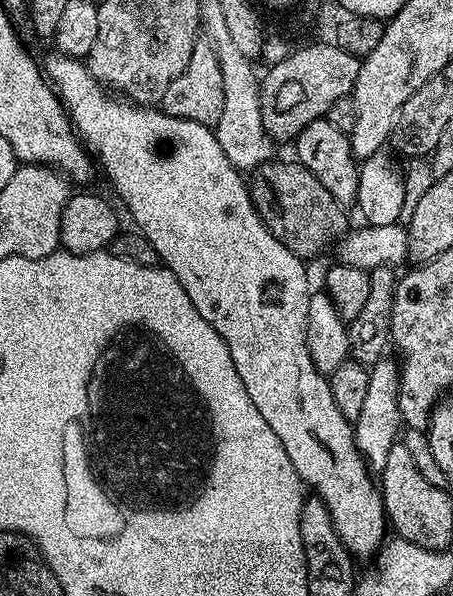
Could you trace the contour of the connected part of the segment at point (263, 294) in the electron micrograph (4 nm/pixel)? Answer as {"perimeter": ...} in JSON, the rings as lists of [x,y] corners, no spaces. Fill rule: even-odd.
{"perimeter":[[[60,52],[54,53],[54,55],[49,63],[44,63],[44,73],[55,87],[61,99],[61,105],[69,113],[69,118],[73,121],[73,129],[76,130],[78,138],[84,142],[90,155],[95,156],[95,162],[100,173],[102,170],[109,177],[114,192],[121,197],[122,203],[120,202],[120,205],[122,207],[125,205],[129,209],[129,214],[133,217],[134,222],[132,222],[132,225],[136,227],[140,234],[147,236],[147,240],[151,240],[158,259],[176,276],[179,284],[183,284],[183,288],[187,292],[187,296],[191,296],[191,304],[195,304],[199,316],[203,316],[203,320],[207,320],[211,324],[211,328],[215,328],[217,337],[224,340],[229,346],[231,360],[235,360],[235,372],[239,372],[239,376],[243,380],[243,388],[247,388],[247,396],[251,396],[251,404],[255,404],[255,408],[259,408],[259,412],[263,412],[263,420],[267,420],[267,424],[271,424],[271,432],[275,432],[275,436],[279,436],[279,440],[283,444],[283,448],[302,483],[308,489],[310,486],[313,489],[310,491],[315,492],[316,497],[323,499],[327,504],[327,512],[331,512],[335,532],[339,532],[339,536],[343,540],[343,544],[349,549],[349,553],[354,556],[360,556],[360,554],[376,555],[379,547],[387,538],[387,535],[385,535],[385,530],[387,534],[385,505],[381,499],[378,483],[375,481],[369,467],[366,466],[365,458],[357,447],[357,440],[353,435],[354,423],[345,418],[343,412],[339,410],[339,404],[335,404],[335,396],[331,396],[328,377],[317,371],[311,360],[311,352],[307,348],[305,325],[307,324],[307,308],[309,307],[311,287],[309,287],[309,274],[305,271],[306,263],[266,228],[265,221],[261,219],[261,214],[253,203],[250,187],[247,182],[241,179],[244,178],[242,171],[233,166],[231,160],[227,160],[227,152],[223,152],[216,133],[210,127],[199,124],[195,120],[176,118],[166,114],[160,108],[142,106],[132,100],[126,100],[116,93],[107,92],[106,87],[98,82],[82,59],[69,58]]]}

